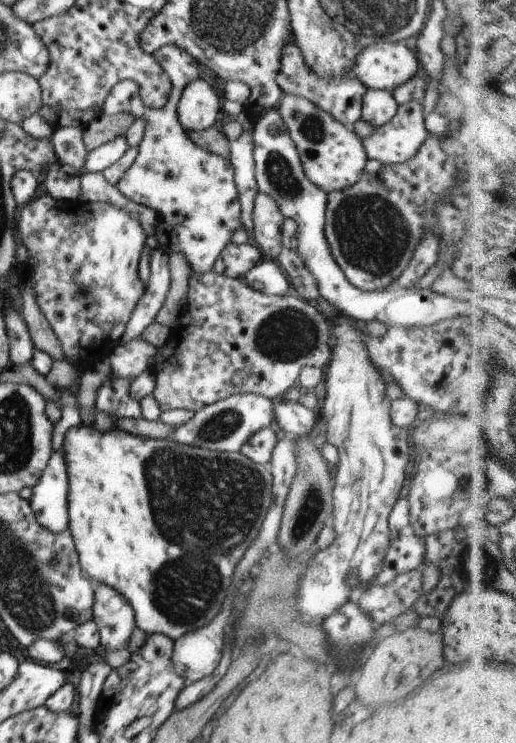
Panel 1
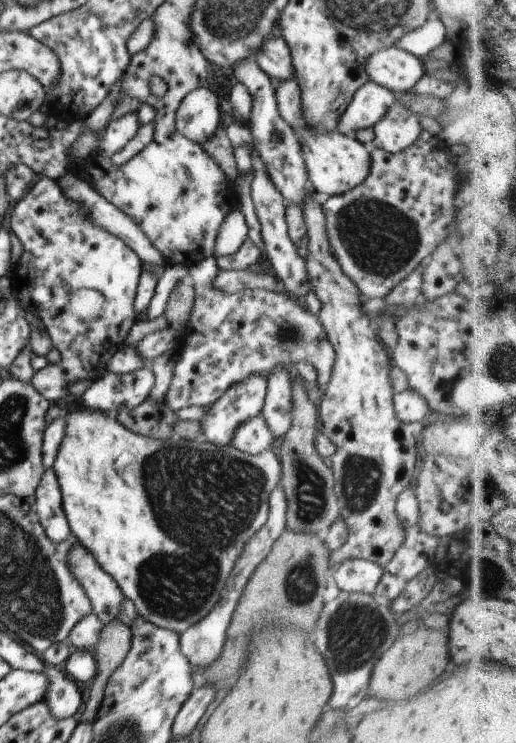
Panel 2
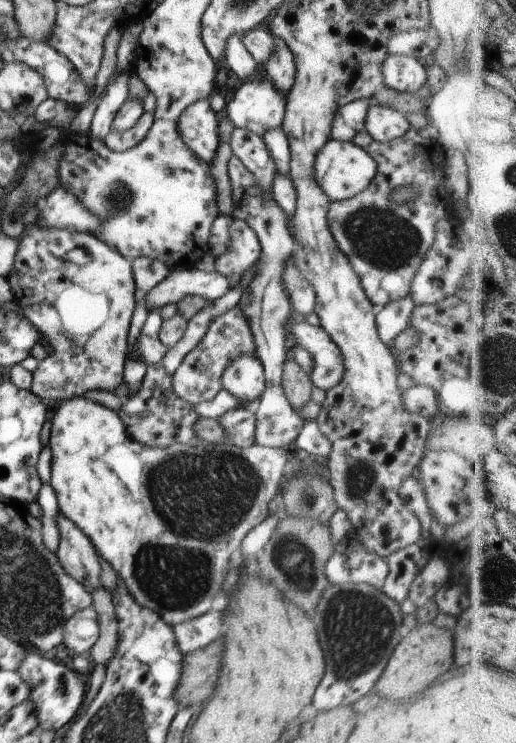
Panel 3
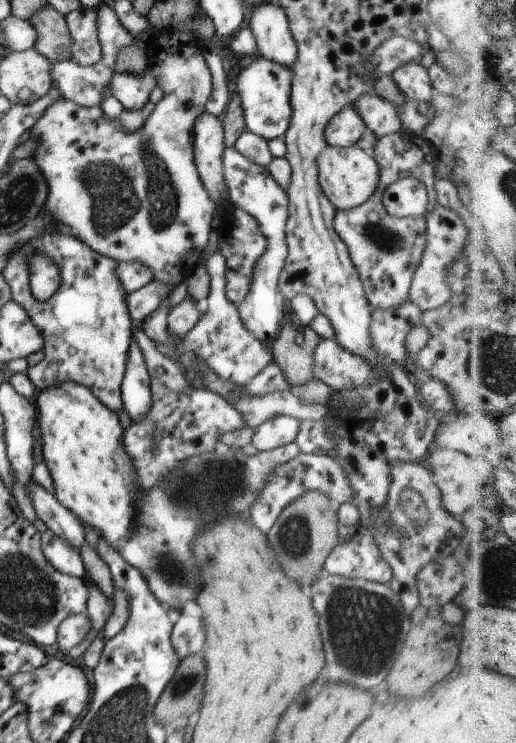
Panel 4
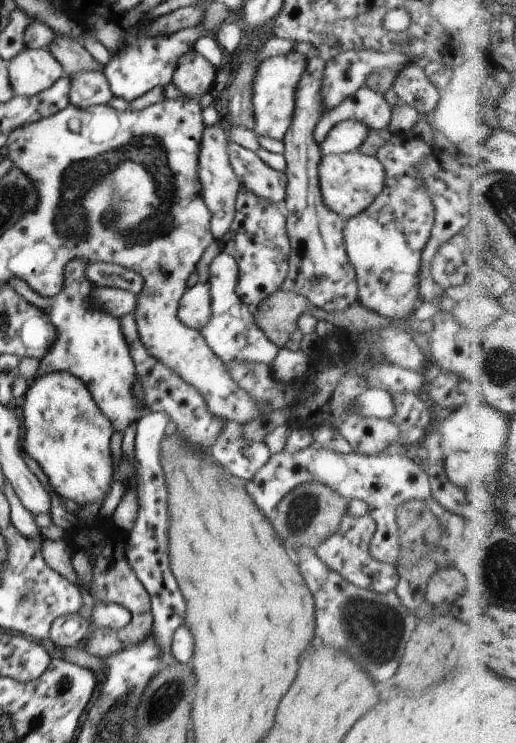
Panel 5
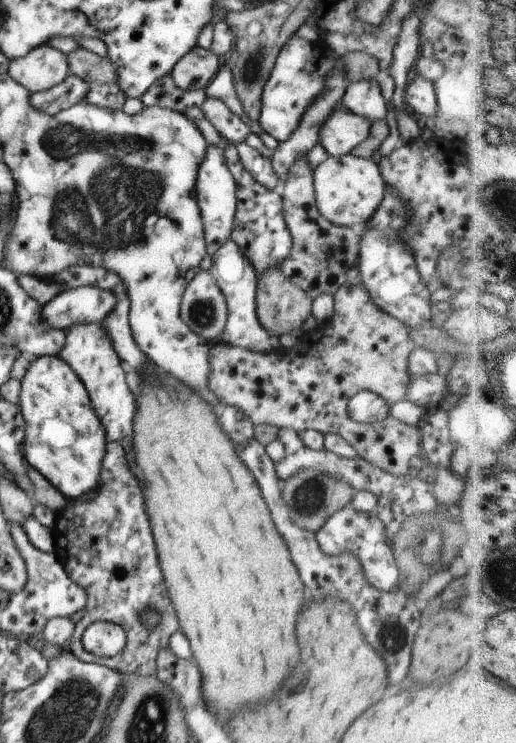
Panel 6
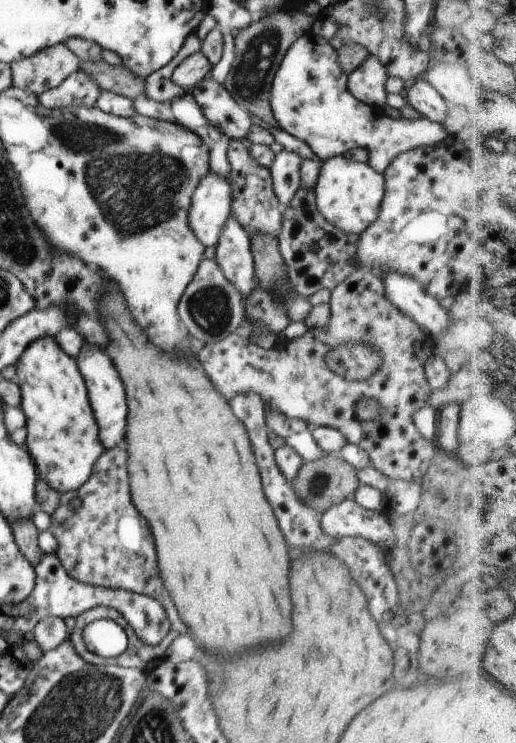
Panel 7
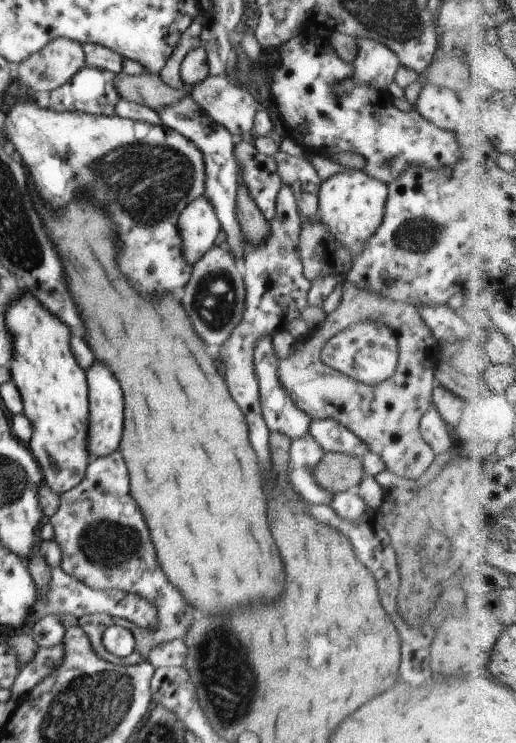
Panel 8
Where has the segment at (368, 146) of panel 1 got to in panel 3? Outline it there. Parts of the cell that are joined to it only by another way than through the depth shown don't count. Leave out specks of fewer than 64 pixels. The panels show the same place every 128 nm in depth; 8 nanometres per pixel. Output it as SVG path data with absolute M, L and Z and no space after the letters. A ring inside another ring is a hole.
M372 102L366 112L365 128L374 141L392 142L402 138L412 127L399 110Z

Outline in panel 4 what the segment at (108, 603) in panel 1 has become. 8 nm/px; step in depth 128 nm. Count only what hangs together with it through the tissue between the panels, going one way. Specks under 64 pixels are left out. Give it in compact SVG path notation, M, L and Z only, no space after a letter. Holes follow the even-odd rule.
M34 478L28 482L28 494L37 517L46 524L47 528L62 538L66 544L79 551L84 544L84 528L76 520L75 514L62 506L58 499L46 492Z

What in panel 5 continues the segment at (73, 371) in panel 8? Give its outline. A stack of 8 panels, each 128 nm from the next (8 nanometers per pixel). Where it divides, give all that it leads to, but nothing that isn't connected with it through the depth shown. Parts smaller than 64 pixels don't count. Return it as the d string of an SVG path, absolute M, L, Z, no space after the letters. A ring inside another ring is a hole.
M66 371L35 376L24 394L23 416L22 448L26 455L34 458L40 465L56 494L79 505L92 504L92 502L103 504L114 482L112 478L114 464L112 464L112 452L110 452L110 440L112 440L114 428L110 420L98 408L85 382Z

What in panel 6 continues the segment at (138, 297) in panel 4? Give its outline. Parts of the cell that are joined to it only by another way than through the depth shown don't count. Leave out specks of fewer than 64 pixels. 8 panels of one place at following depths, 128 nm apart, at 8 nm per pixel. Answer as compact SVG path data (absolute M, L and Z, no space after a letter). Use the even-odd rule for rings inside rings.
M80 286L74 292L66 290L58 298L54 296L42 306L42 316L46 324L56 330L67 331L78 322L100 322L114 308L116 296L106 290Z

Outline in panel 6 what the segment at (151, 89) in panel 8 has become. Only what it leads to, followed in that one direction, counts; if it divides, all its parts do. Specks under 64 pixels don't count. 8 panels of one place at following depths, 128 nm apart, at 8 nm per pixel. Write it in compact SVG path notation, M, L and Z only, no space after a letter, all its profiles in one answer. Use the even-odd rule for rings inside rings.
M84 47L66 53L70 73L94 84L118 84L116 66L110 59L102 58Z

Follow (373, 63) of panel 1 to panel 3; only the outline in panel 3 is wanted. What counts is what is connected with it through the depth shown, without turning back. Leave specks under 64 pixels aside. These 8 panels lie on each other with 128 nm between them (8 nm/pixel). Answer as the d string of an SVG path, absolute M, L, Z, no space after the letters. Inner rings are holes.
M386 55L382 64L383 82L401 93L416 93L427 81L425 66L417 58Z

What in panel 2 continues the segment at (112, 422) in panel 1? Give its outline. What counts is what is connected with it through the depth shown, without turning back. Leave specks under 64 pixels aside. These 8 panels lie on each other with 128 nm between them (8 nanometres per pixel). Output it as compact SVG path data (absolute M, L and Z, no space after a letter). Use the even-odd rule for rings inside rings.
M150 367L129 373L110 373L95 380L81 396L89 409L116 411L118 408L134 410L148 397L155 376Z

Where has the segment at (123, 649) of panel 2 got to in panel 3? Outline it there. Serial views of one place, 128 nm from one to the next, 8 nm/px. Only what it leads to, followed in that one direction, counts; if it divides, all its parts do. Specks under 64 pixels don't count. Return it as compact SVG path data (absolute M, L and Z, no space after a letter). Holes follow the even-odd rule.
M98 586L89 591L93 598L92 607L99 616L99 637L94 646L89 650L88 657L94 664L108 664L118 648L118 619L112 602L111 593L107 588Z

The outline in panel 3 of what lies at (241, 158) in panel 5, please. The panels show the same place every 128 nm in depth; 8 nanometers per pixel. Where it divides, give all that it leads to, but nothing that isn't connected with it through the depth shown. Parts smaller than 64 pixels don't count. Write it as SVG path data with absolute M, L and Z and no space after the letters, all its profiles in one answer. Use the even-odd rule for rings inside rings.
M236 156L228 162L228 178L232 184L233 217L247 222L257 234L261 244L260 257L254 264L256 274L252 282L244 288L238 302L252 330L255 352L265 370L266 387L255 413L254 445L281 448L295 441L306 422L292 408L282 388L284 362L289 352L286 349L286 322L290 322L294 316L282 276L284 276L286 262L293 258L296 244L288 230L288 214L284 214L282 206L274 200L273 196L270 198L264 196L262 188L256 184L254 174Z

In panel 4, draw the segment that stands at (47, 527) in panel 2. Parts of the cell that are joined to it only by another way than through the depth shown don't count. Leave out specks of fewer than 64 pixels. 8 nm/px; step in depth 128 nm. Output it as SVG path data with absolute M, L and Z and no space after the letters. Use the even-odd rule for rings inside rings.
M50 529L42 533L42 548L43 555L56 570L76 578L87 575L80 552L66 544L62 538L58 538Z

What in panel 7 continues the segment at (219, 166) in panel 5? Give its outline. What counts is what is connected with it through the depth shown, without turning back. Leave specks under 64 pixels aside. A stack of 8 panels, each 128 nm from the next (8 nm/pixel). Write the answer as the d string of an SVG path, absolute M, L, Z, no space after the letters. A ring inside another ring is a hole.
M212 172L200 180L193 192L188 226L205 248L217 245L222 228L230 216L232 200L231 184Z

